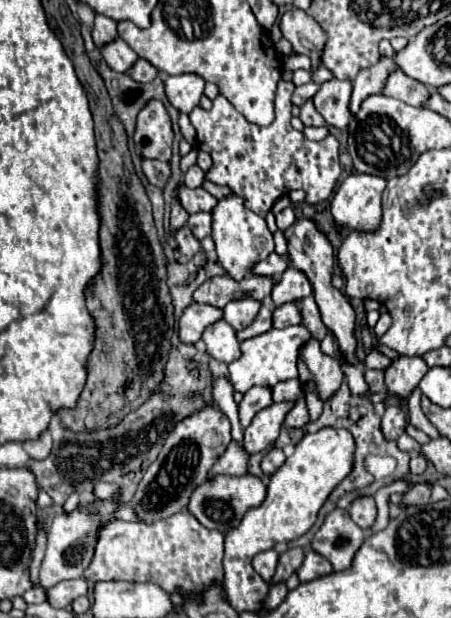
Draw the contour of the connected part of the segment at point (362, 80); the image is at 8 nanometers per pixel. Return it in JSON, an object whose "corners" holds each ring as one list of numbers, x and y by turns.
{"corners":[[381,58,375,66,361,70,355,80,353,80,353,94,351,94,351,104,349,110,351,114,355,114,359,110,359,104,371,96,371,94,379,94,383,92,383,80,387,80,387,72,391,72,391,68,395,68,393,58]]}

